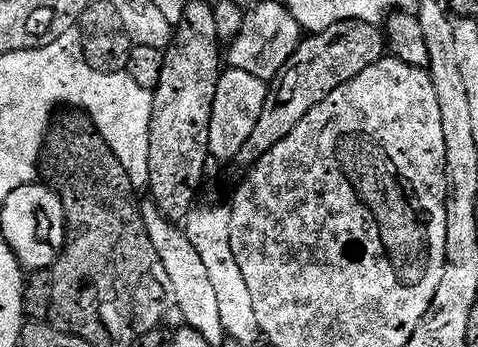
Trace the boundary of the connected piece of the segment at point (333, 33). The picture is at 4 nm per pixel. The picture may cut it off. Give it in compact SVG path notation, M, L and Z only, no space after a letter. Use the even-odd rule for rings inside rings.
M346 20L326 28L320 34L308 34L294 56L290 56L280 75L272 79L266 104L262 104L262 116L258 116L258 124L242 148L239 165L244 165L244 168L255 166L259 158L270 152L270 148L286 140L286 136L290 136L290 132L294 132L294 128L298 128L298 124L302 124L307 114L318 108L330 92L366 72L366 68L380 61L385 54L386 35L383 29L362 20Z

